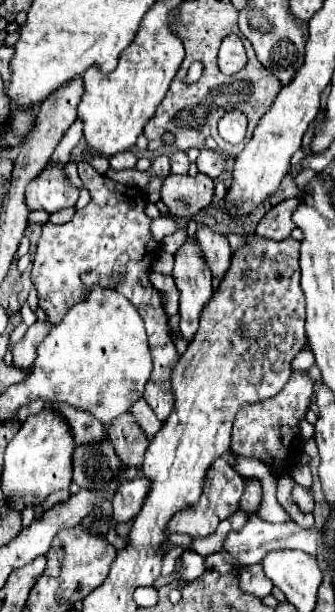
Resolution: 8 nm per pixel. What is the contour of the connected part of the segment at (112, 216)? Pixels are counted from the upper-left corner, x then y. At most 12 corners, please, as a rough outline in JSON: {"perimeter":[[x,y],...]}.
{"perimeter":[[79,163],[91,201],[43,225],[31,269],[51,323],[93,283],[145,323],[143,397],[165,421],[179,355],[147,279],[147,201]]}

